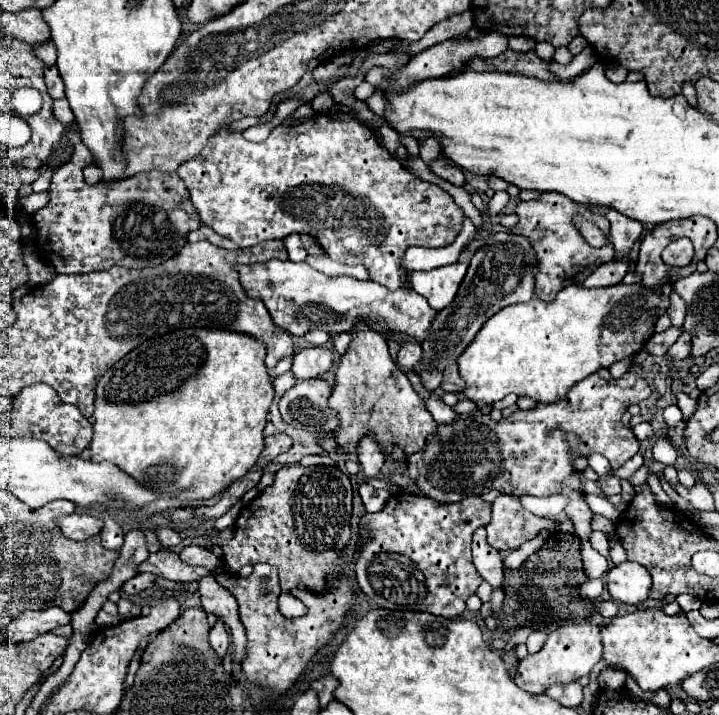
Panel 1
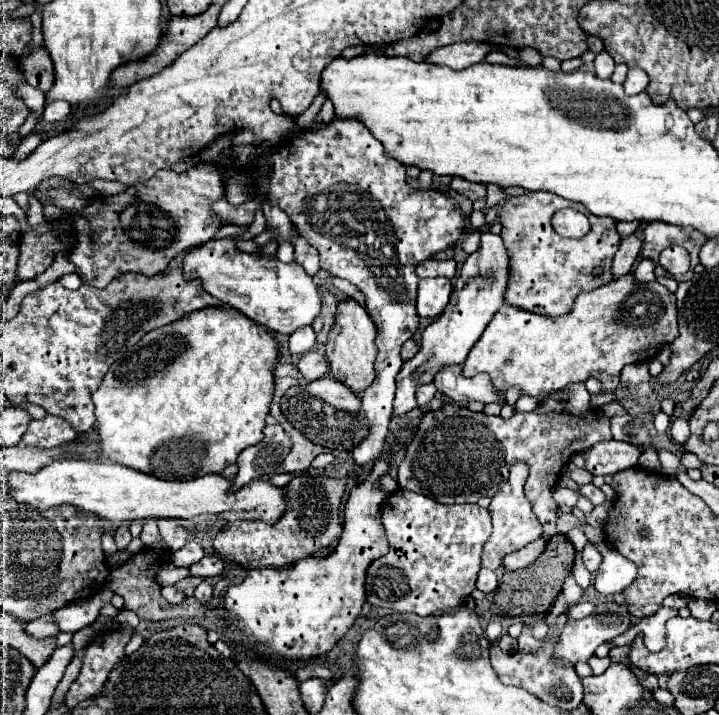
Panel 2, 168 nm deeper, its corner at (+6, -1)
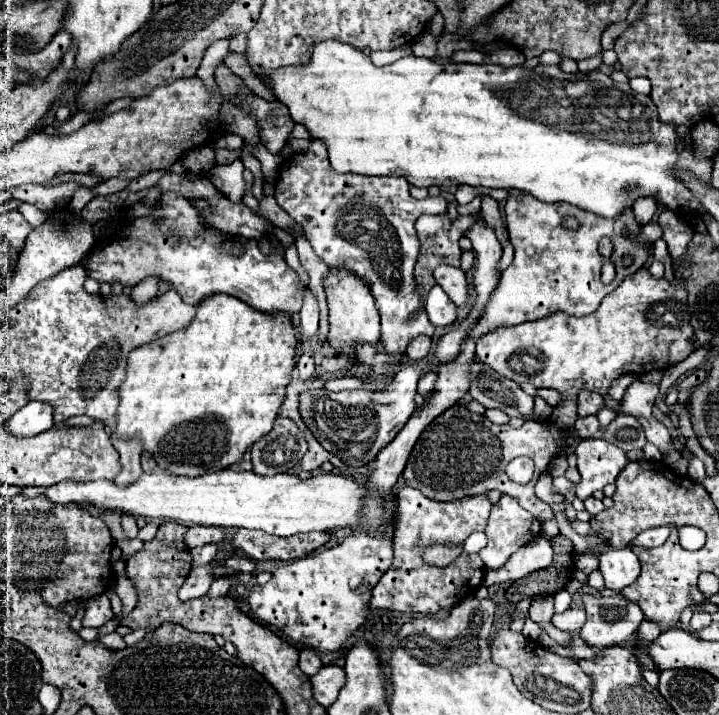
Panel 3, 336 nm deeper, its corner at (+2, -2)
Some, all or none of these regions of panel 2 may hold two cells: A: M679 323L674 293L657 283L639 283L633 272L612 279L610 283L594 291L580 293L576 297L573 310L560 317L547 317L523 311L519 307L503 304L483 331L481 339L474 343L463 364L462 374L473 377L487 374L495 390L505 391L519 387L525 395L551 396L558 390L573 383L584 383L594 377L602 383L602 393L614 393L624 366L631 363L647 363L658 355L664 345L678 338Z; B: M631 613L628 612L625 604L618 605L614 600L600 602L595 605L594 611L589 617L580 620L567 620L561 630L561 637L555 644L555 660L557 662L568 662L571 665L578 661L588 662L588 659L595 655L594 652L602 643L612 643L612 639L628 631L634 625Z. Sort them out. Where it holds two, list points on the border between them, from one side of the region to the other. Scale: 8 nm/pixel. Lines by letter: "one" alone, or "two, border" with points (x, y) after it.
A: one
B: one

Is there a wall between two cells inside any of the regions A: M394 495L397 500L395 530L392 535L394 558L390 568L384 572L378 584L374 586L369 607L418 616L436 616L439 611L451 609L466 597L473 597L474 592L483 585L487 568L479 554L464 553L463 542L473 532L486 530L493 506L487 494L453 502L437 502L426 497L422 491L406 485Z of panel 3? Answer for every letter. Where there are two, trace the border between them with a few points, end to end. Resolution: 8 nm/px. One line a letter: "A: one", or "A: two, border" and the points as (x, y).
A: two, border (462, 545), (434, 544), (423, 554), (423, 559), (430, 564), (442, 566), (463, 552)

